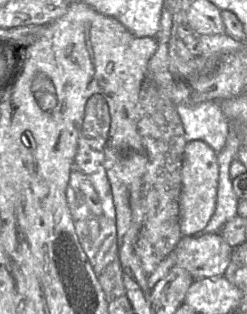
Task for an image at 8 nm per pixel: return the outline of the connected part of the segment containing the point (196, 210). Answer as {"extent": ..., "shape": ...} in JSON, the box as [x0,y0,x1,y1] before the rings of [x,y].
{"extent":[180,141,218,237],"shape":[[[203,141],[187,142],[182,164],[180,194],[180,230],[183,237],[194,236],[207,226],[216,208],[218,180],[217,153]]]}

